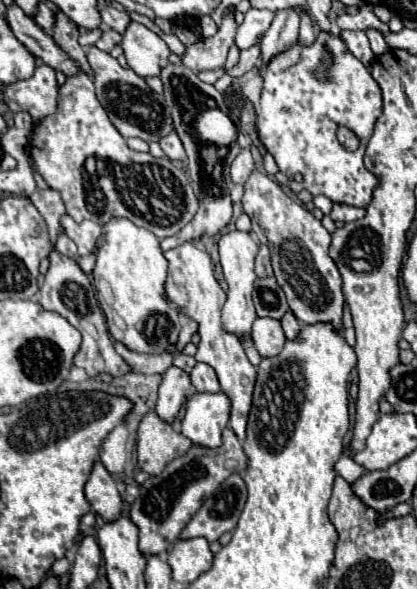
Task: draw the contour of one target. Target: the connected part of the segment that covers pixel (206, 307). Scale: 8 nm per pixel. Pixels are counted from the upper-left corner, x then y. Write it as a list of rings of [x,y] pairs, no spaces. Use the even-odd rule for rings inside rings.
[[[185,242],[177,248],[167,250],[165,258],[169,262],[169,274],[167,274],[167,284],[165,284],[167,296],[177,308],[181,308],[181,312],[185,312],[185,316],[189,316],[191,320],[195,320],[199,324],[197,332],[201,336],[201,342],[197,346],[195,358],[199,362],[207,362],[209,366],[215,368],[221,390],[225,394],[229,394],[229,398],[231,398],[229,426],[237,434],[239,442],[245,442],[247,416],[251,410],[251,396],[253,396],[253,384],[255,384],[257,372],[255,372],[255,366],[247,360],[241,340],[235,334],[225,332],[225,328],[223,328],[221,310],[227,300],[227,294],[215,278],[211,256],[207,250],[201,250],[195,242]]]

